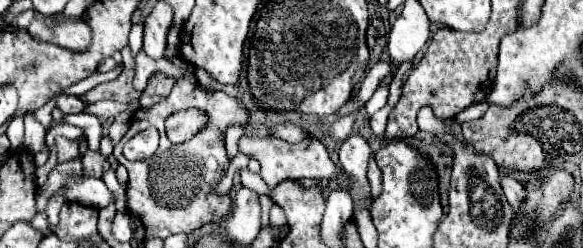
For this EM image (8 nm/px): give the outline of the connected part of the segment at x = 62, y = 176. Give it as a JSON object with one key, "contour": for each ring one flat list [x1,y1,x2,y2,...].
{"contour":[[80,136,80,138,78,138,78,144,80,144,80,156,74,158,74,160,70,160,70,162,56,164,56,166,50,170,48,180,40,186,38,196,36,196,36,200,38,200,38,202,36,202,36,208,38,208,38,210,44,210,44,208,46,208,48,200,50,200,62,186,66,186,66,182,68,182,70,176,80,176,80,174,82,174,82,156,84,156,84,152,88,150,86,136]]}

